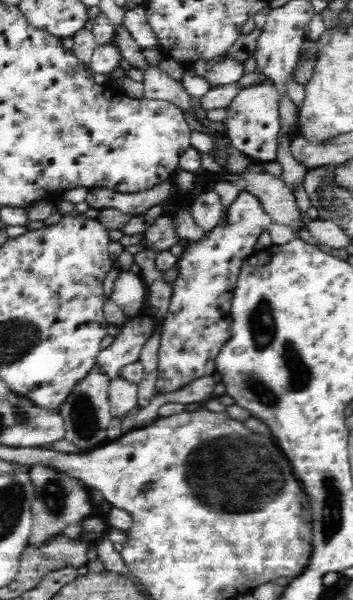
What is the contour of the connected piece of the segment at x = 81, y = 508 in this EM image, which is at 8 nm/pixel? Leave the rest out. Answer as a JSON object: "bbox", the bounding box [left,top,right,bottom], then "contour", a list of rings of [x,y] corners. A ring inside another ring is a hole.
{"bbox":[25,464,98,549],"contour":[[[31,464],[25,469],[29,479],[32,480],[34,490],[33,520],[28,538],[30,549],[43,546],[47,540],[52,540],[60,534],[68,524],[79,522],[98,513],[91,495],[79,479],[57,471],[50,464]]]}

